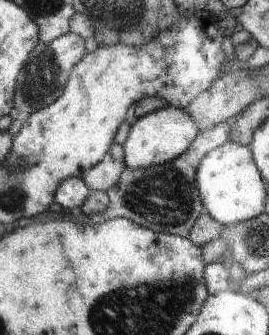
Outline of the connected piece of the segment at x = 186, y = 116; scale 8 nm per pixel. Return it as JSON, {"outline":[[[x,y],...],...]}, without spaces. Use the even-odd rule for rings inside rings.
{"outline":[[[171,105],[157,112],[152,112],[138,119],[131,126],[128,139],[124,144],[128,166],[133,168],[133,170],[143,170],[177,160],[193,146],[193,142],[200,137],[201,133],[201,126],[199,126],[197,118],[186,108]]]}

